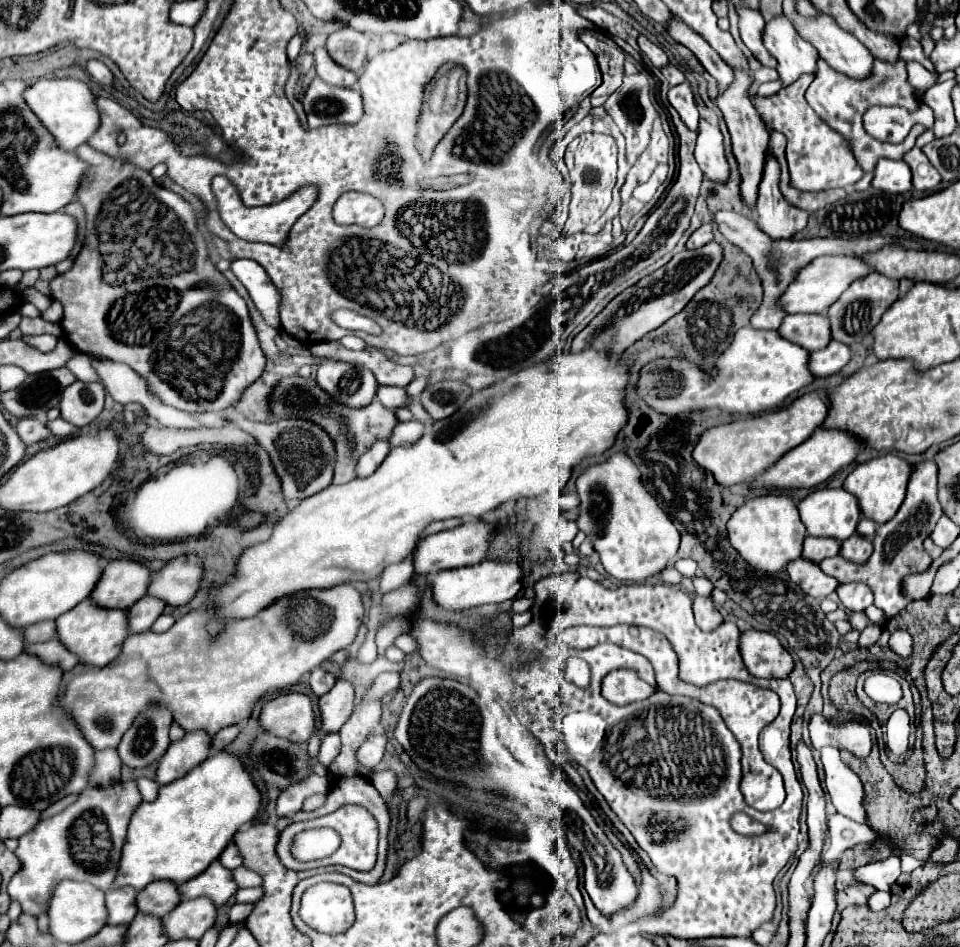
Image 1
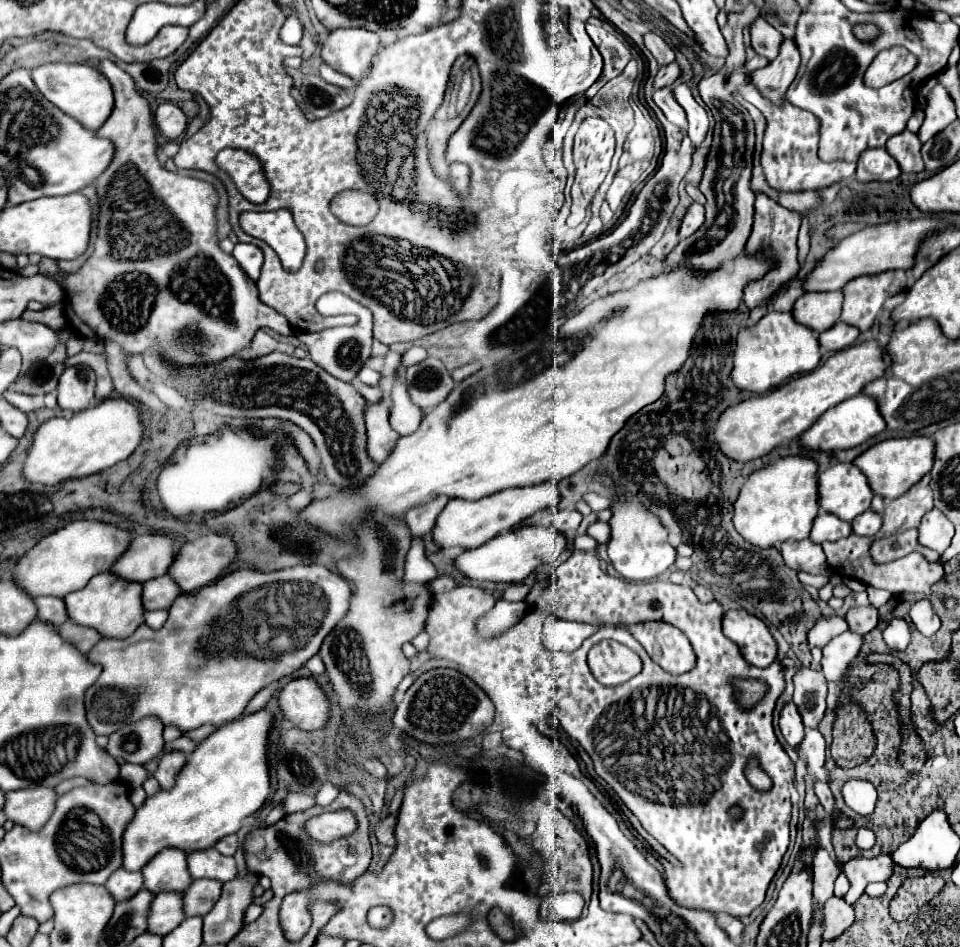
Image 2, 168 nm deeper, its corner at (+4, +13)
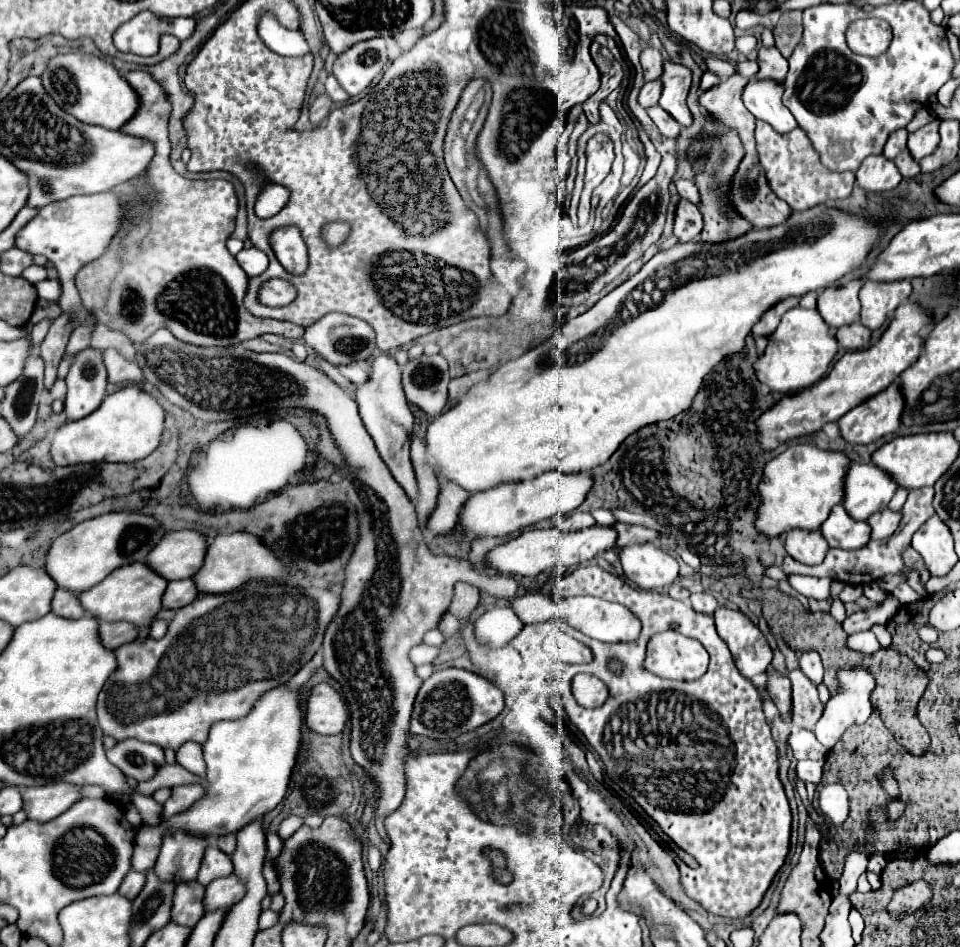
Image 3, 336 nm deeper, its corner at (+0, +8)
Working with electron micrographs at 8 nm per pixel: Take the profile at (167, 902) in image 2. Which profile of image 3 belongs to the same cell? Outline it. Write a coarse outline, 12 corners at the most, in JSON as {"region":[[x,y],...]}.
{"region":[[178,884],[170,922],[192,928],[204,916],[204,886]]}

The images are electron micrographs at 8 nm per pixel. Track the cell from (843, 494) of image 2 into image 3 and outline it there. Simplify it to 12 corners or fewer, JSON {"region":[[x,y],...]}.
{"region":[[872,464],[844,476],[844,508],[854,520],[884,510],[896,482]]}

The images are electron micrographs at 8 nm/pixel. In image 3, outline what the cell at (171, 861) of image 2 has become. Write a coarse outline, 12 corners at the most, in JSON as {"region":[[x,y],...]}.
{"region":[[168,832],[152,872],[162,882],[196,880],[208,840]]}

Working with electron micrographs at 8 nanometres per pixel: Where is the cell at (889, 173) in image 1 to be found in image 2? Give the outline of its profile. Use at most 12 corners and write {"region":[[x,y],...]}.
{"region":[[866,149],[856,179],[894,181],[900,167],[886,149]]}

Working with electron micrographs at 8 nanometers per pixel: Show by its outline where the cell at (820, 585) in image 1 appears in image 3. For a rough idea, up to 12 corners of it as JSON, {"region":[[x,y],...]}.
{"region":[[790,530],[786,552],[814,566],[826,556],[822,534]]}

